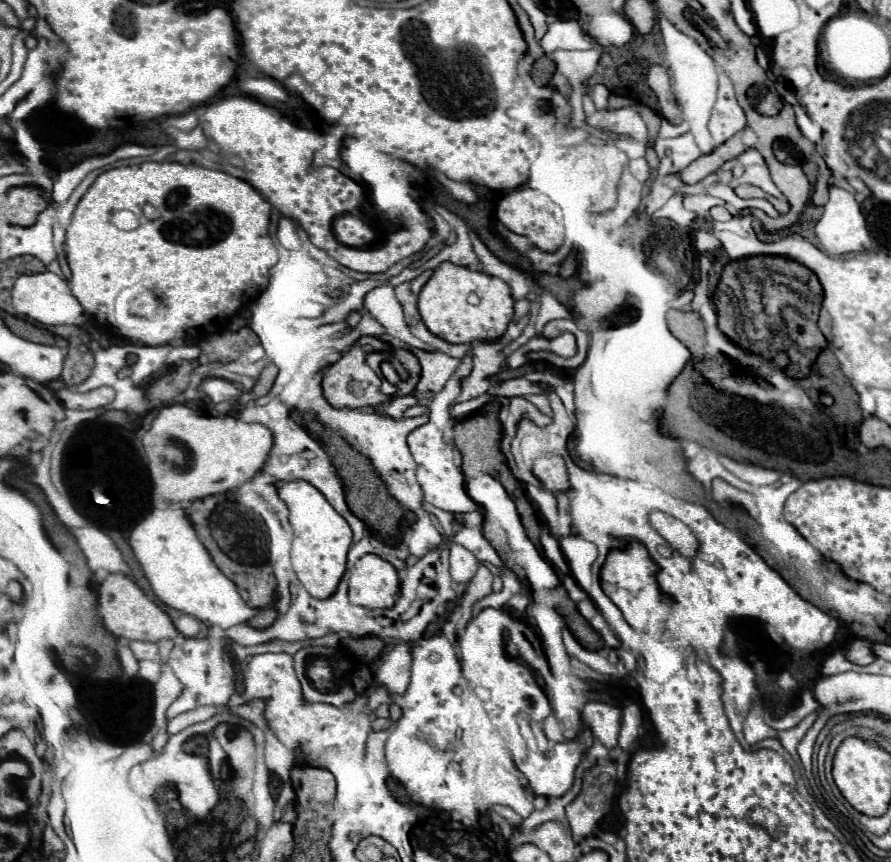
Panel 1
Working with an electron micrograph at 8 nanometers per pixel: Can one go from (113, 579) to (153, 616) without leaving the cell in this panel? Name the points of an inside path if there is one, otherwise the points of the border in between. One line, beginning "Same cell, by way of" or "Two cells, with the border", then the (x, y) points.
Same cell, by way of (133, 597)

